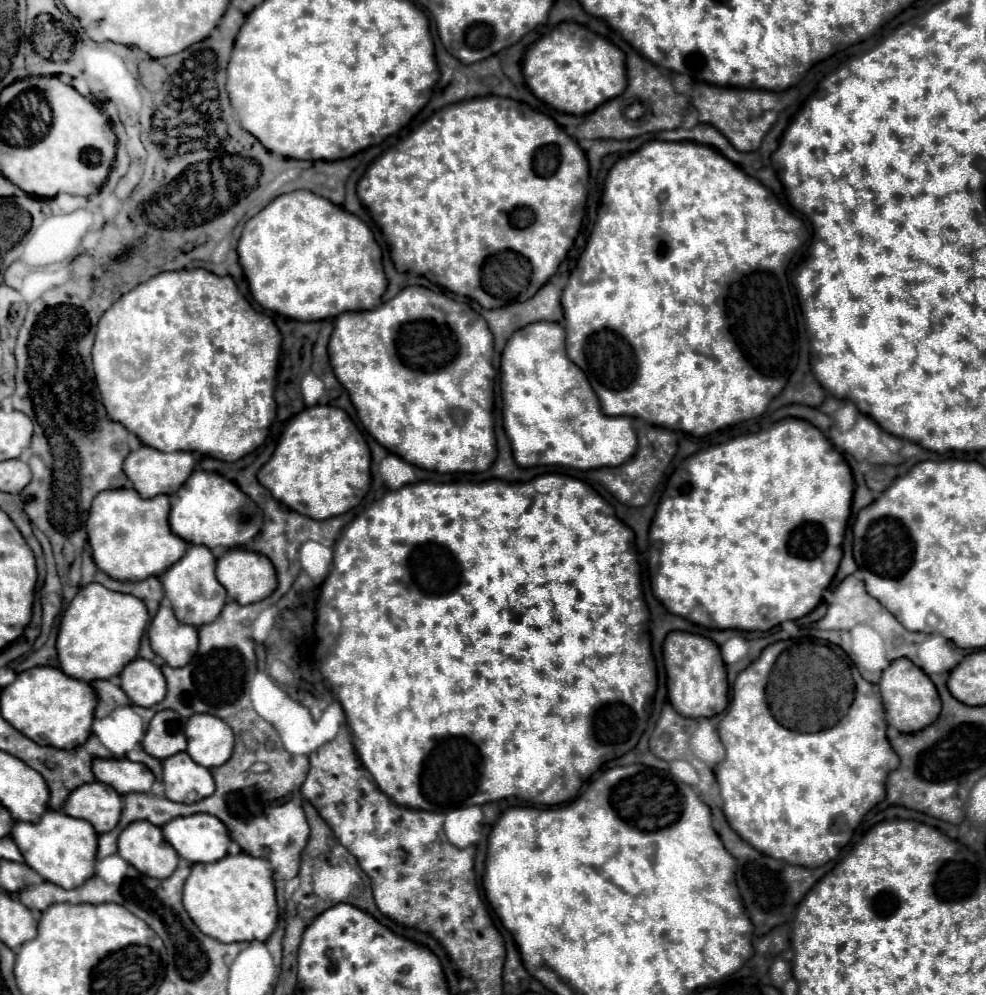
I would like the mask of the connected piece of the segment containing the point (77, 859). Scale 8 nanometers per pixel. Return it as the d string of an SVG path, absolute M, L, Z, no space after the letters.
M47 810L39 822L15 822L11 838L17 844L19 852L25 858L25 864L31 866L43 880L53 882L65 890L81 886L93 876L93 862L97 852L97 832L87 820L77 820L65 816L57 810Z

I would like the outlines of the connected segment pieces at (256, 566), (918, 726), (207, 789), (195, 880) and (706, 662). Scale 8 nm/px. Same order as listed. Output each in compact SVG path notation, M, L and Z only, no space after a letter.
M241 548L227 550L217 560L217 580L221 580L229 598L243 606L267 598L277 586L269 558Z
M899 658L899 660L891 662L891 666L887 670L883 670L883 676L879 682L879 692L881 692L883 708L887 714L887 724L905 734L927 728L929 724L933 724L937 720L937 716L941 712L941 700L939 700L939 694L937 694L933 682L921 668L917 668L907 658Z
M187 752L163 760L163 784L173 802L193 804L213 794L215 782L209 768L199 766Z
M227 854L213 864L193 864L183 888L183 906L205 936L219 942L263 942L275 930L279 916L271 864L249 854Z
M669 632L663 642L667 672L667 696L671 706L685 718L711 718L727 706L727 674L719 646L709 638L689 632Z

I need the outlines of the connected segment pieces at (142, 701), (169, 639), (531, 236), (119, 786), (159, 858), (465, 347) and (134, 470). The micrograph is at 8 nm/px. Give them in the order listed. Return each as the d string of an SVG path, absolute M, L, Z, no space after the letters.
M145 658L131 660L119 674L121 688L131 704L149 708L165 698L165 676L161 668Z
M161 602L155 618L149 624L147 636L151 650L173 668L189 664L197 652L197 628L181 624L167 602Z
M485 96L485 98L473 98L457 104L449 104L441 110L437 110L427 122L423 122L413 134L409 134L393 150L385 152L381 158L377 158L365 176L357 184L357 196L363 206L367 206L371 218L377 222L377 226L383 230L383 236L387 238L391 246L391 260L399 272L415 272L419 276L425 276L433 284L439 284L441 288L455 292L459 296L467 296L477 300L483 308L501 308L515 302L529 300L541 284L545 284L557 270L557 266L565 260L569 248L573 246L573 240L579 232L581 220L583 220L583 206L587 198L587 178L589 178L589 166L583 150L573 142L573 138L567 136L563 128L559 128L549 116L535 112L523 102L515 102L511 98L501 96Z
M93 758L93 774L99 782L115 788L119 794L147 792L155 782L153 772L127 758Z
M145 820L129 824L119 836L119 856L151 878L169 878L179 856L165 842L161 828Z
M409 286L403 288L393 300L377 306L375 310L367 310L367 312L345 312L341 316L337 316L335 320L335 328L329 340L329 360L333 366L333 372L337 376L337 380L347 388L349 398L357 410L357 416L361 420L361 424L365 426L365 430L389 452L401 456L403 460L407 460L413 466L425 468L425 470L435 470L435 472L483 472L487 470L495 456L495 434L493 434L493 418L491 418L491 408L493 408L493 384L495 384L495 370L491 364L493 358L493 334L489 332L487 322L483 320L483 316L475 314L467 304L457 304L455 300L447 298L445 294L435 294L433 290L421 288L421 286Z
M141 446L139 450L131 452L125 458L123 470L127 474L127 478L133 482L133 488L143 496L143 498L153 498L159 494L175 494L177 488L181 488L181 484L189 478L189 474L195 468L195 458L191 452L159 452L151 446Z

